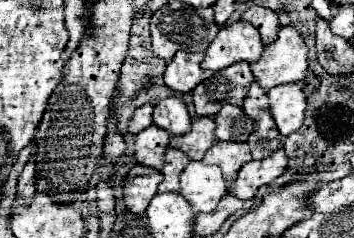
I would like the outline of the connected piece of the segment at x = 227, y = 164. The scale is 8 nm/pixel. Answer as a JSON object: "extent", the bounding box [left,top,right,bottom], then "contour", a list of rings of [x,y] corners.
{"extent":[202,142,252,182],"contour":[[[216,142],[216,146],[212,146],[206,156],[202,158],[204,164],[216,164],[222,168],[224,176],[232,182],[236,178],[236,170],[240,170],[240,166],[252,158],[248,158],[250,150],[246,142]]]}

